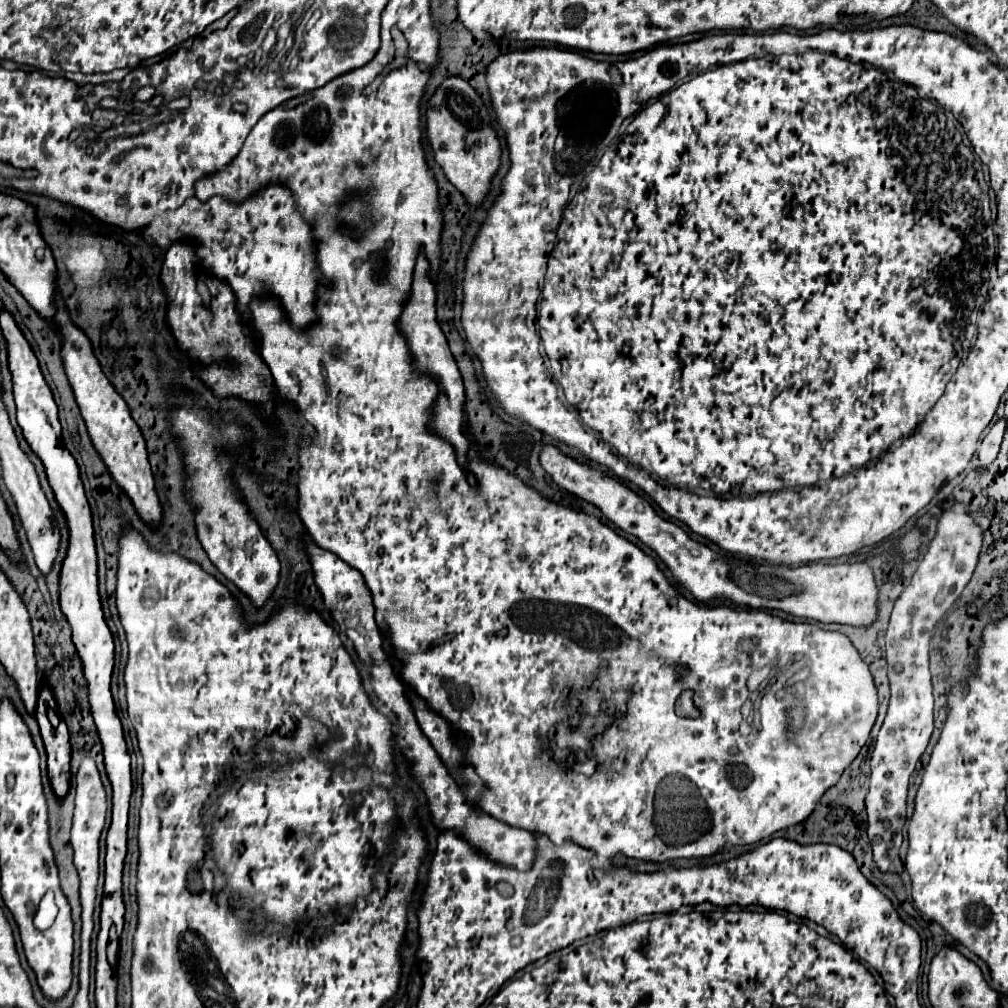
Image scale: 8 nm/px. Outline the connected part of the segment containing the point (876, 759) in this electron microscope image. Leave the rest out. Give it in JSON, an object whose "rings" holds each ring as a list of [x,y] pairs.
{"rings":[[[956,504],[946,510],[938,520],[938,530],[928,546],[924,560],[912,576],[910,586],[900,594],[894,604],[890,626],[886,632],[886,660],[890,678],[890,706],[884,724],[876,736],[872,752],[870,790],[866,796],[868,810],[868,838],[874,850],[874,862],[882,872],[898,858],[902,846],[902,828],[906,820],[906,796],[910,774],[914,772],[920,756],[924,754],[934,730],[934,698],[928,668],[930,636],[938,620],[956,602],[968,584],[982,546],[982,530],[964,506]]]}

